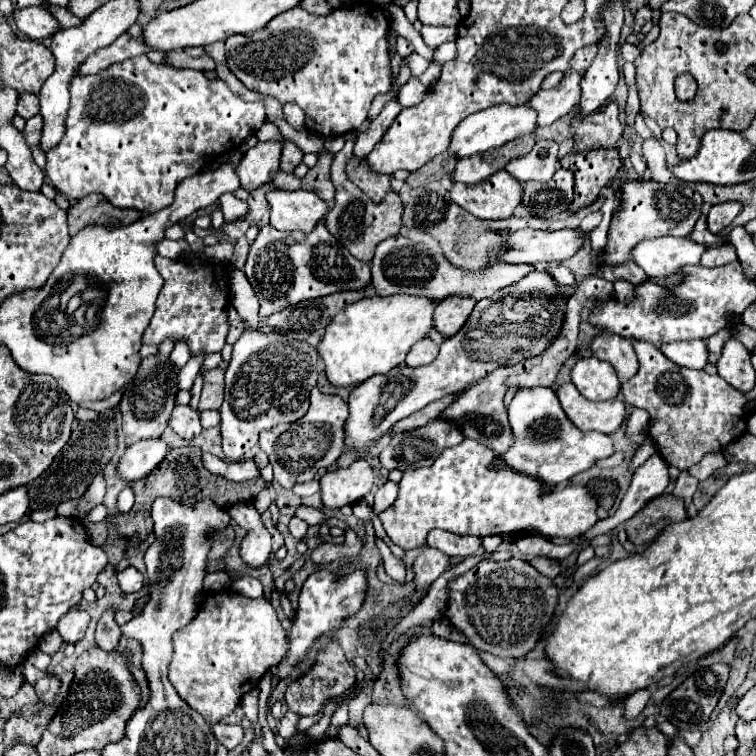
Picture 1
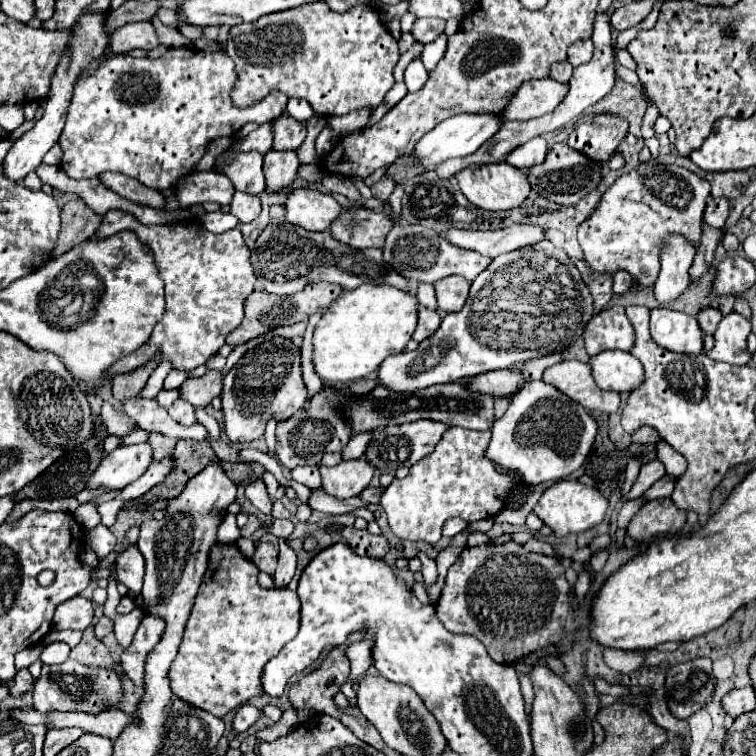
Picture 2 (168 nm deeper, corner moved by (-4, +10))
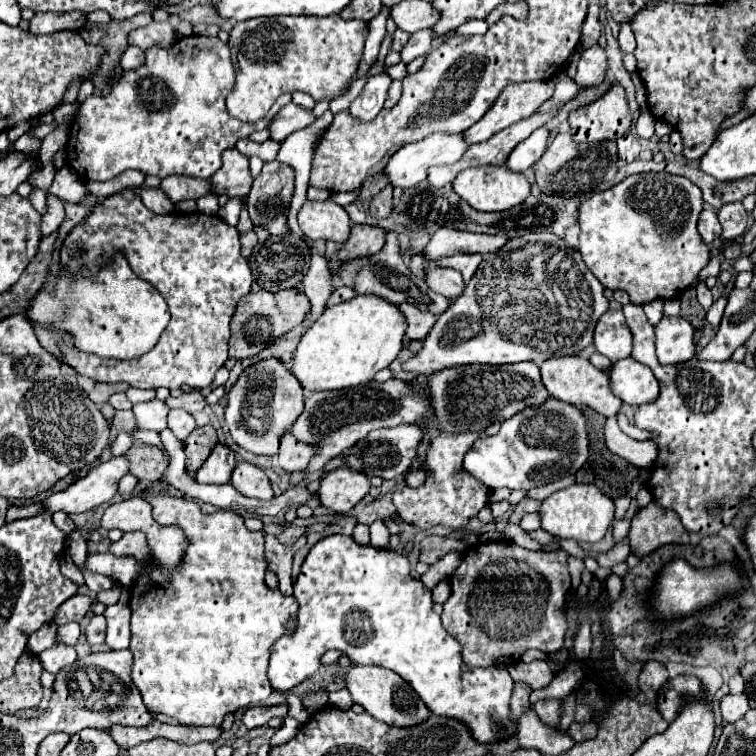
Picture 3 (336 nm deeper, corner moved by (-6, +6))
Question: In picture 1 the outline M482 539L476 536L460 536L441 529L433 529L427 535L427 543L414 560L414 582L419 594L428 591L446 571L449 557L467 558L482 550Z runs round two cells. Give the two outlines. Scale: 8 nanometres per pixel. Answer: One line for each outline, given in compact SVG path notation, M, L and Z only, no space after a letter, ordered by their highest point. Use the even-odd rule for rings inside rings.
M433 529L427 535L427 546L440 550L448 557L467 558L482 550L482 539L476 536L460 536L441 529Z
M425 545L420 549L419 555L414 560L414 582L418 586L419 594L423 595L428 591L440 576L446 571L449 557L430 546Z

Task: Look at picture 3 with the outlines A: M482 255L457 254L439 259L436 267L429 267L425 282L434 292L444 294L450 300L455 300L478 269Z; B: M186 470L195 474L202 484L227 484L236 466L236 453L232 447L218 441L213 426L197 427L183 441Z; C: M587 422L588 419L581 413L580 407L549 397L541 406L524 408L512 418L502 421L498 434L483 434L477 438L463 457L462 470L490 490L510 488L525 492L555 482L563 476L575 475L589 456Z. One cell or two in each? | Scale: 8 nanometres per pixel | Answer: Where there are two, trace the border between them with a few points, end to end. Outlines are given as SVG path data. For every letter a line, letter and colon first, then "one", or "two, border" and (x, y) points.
A: two, border (437, 266), (441, 265), (456, 269), (461, 274), (465, 283)
B: two, border (218, 441), (206, 458), (195, 474)
C: one

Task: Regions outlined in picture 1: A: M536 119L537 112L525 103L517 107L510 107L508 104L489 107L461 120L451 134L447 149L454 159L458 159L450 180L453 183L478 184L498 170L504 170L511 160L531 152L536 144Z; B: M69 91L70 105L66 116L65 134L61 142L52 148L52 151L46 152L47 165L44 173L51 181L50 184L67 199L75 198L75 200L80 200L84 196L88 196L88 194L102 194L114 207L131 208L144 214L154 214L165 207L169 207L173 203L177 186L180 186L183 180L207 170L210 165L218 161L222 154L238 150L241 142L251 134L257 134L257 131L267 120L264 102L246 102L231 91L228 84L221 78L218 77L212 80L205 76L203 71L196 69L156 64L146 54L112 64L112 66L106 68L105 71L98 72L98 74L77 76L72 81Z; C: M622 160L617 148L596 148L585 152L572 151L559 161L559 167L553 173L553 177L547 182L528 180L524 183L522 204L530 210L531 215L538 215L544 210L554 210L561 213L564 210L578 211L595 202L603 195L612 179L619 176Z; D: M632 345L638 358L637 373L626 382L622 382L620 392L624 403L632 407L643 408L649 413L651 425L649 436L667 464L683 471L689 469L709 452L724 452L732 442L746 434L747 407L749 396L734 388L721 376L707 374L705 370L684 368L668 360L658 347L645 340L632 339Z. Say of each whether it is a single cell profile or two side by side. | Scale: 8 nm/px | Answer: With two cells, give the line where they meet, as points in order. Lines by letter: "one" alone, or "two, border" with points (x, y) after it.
A: two, border (533, 131), (524, 133), (498, 147), (492, 147), (489, 150), (468, 155), (458, 160)
B: one
C: two, border (559, 166), (566, 167), (573, 174), (574, 193), (572, 202), (568, 206), (569, 208)
D: one

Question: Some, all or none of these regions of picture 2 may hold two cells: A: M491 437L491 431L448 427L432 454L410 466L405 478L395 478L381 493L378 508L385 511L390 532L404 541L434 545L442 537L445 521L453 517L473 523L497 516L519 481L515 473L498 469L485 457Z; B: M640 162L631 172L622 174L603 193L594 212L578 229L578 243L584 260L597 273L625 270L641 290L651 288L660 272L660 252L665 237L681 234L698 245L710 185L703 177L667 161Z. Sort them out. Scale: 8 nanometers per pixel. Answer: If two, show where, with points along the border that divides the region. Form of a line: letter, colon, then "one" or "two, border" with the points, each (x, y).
A: one
B: one

